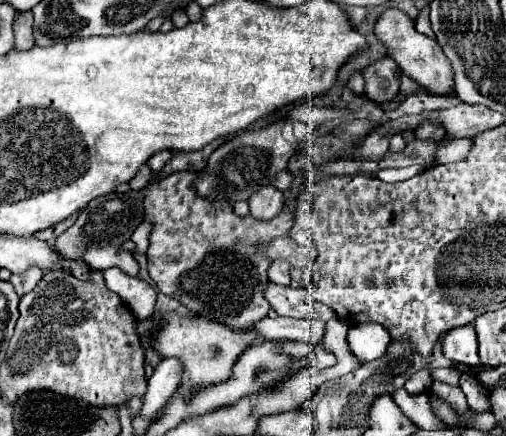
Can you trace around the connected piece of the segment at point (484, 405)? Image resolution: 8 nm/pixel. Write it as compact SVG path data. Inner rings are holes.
M464 372L460 376L460 388L466 394L468 406L472 412L486 412L490 410L490 398L488 398L488 390L476 380L476 376L472 372Z

